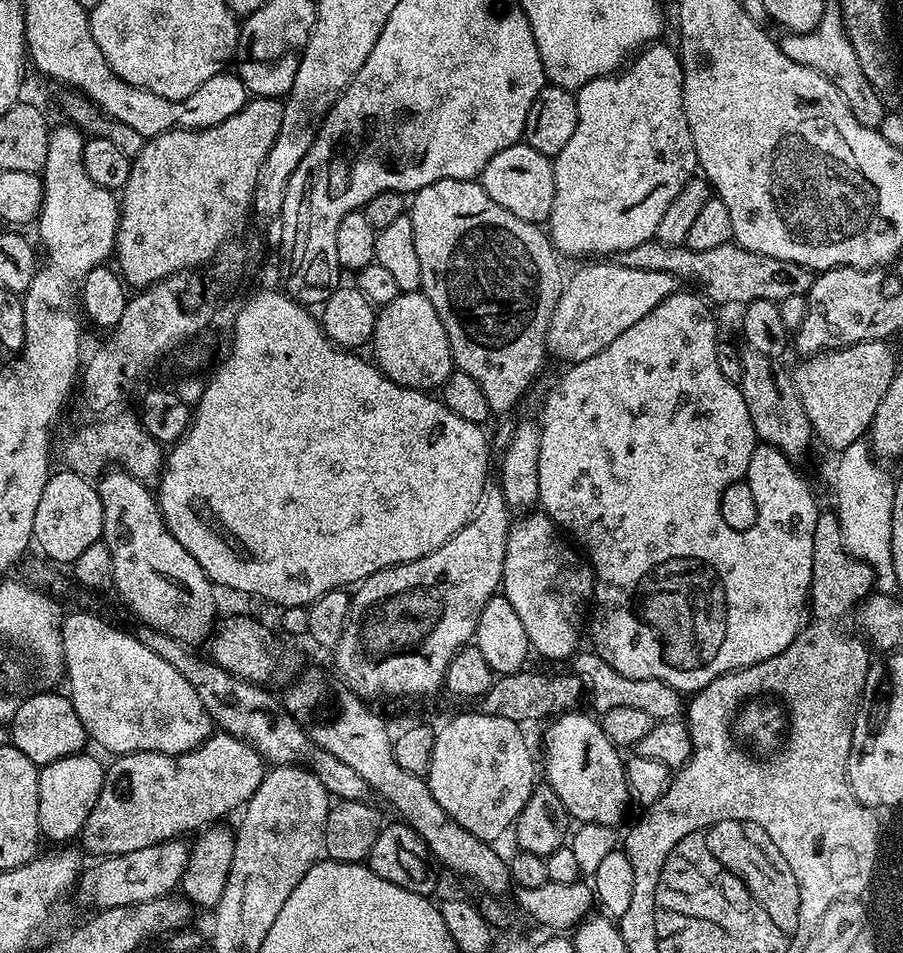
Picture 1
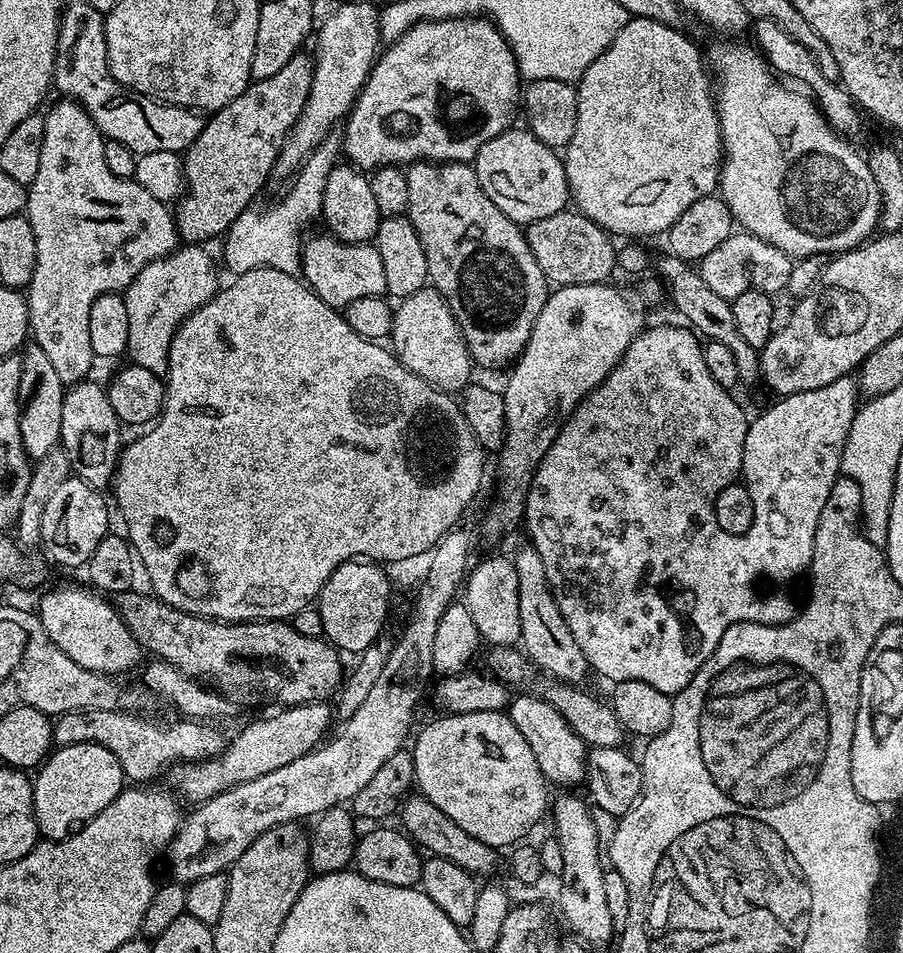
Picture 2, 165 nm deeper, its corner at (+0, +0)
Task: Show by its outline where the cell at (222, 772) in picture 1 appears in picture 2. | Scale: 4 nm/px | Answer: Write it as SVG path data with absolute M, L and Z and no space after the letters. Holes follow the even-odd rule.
M324 702L294 704L276 711L280 712L273 716L264 716L261 720L250 721L233 740L229 739L225 743L217 756L211 756L209 760L193 760L172 765L170 772L176 777L173 778L171 787L185 801L188 799L191 802L203 802L214 798L242 782L262 778L270 774L270 770L278 770L294 762L294 758L302 758L325 739L324 731L327 730L328 723L333 723L334 720L333 709Z

